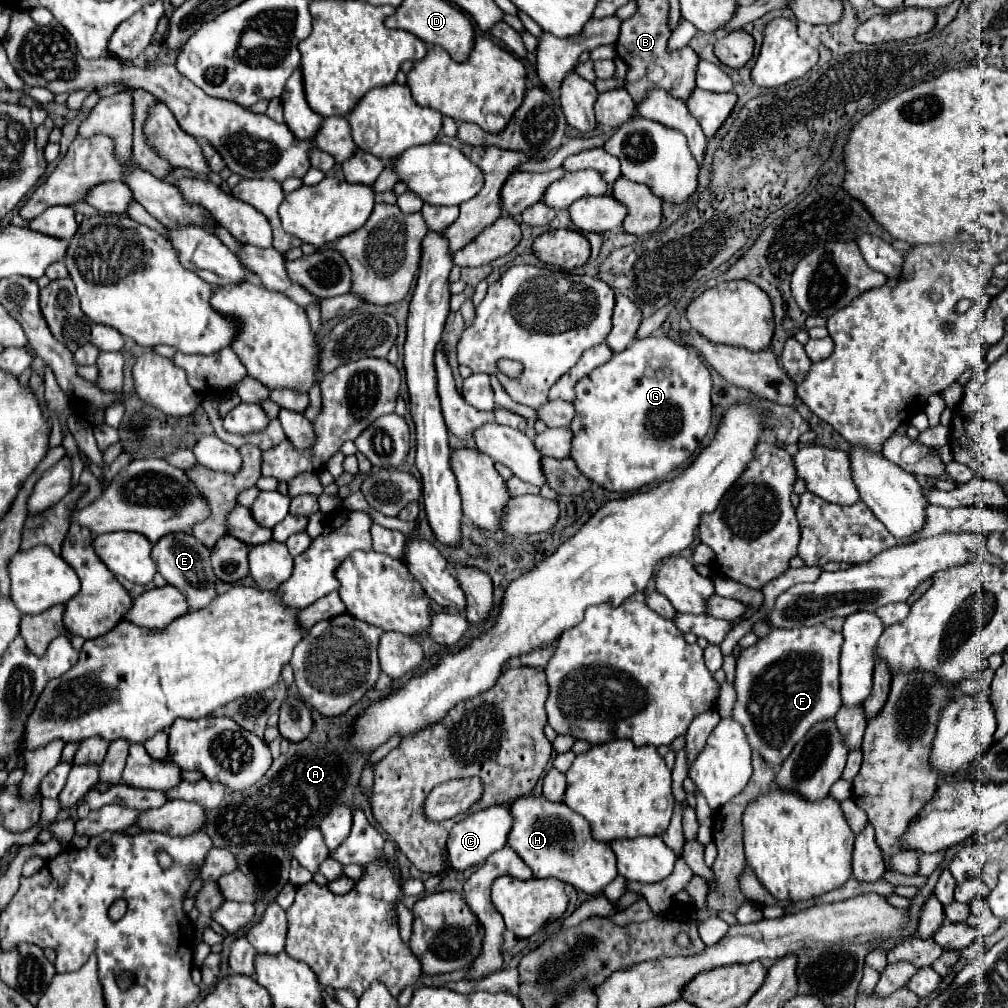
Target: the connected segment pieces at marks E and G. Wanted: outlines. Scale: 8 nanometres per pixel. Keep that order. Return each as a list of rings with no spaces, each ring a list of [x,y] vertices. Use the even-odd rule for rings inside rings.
[[[178,532],[174,536],[162,536],[152,548],[154,560],[158,560],[158,572],[166,578],[166,582],[178,588],[190,606],[190,610],[206,608],[218,594],[216,594],[216,574],[210,564],[210,550],[196,540],[192,534]]]
[[[640,338],[578,382],[570,456],[592,482],[606,490],[632,492],[646,484],[662,482],[670,470],[684,464],[694,454],[706,436],[712,418],[710,388],[710,370],[696,350],[682,346],[672,338]]]

